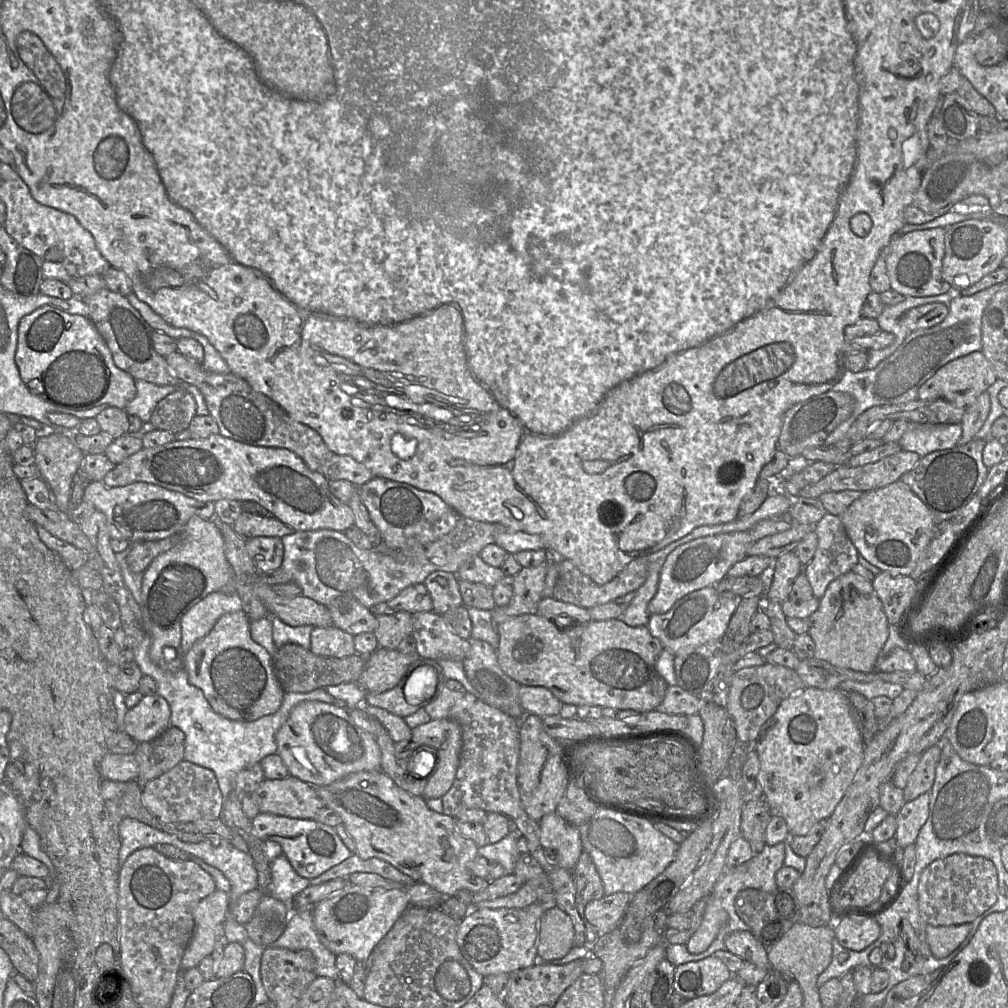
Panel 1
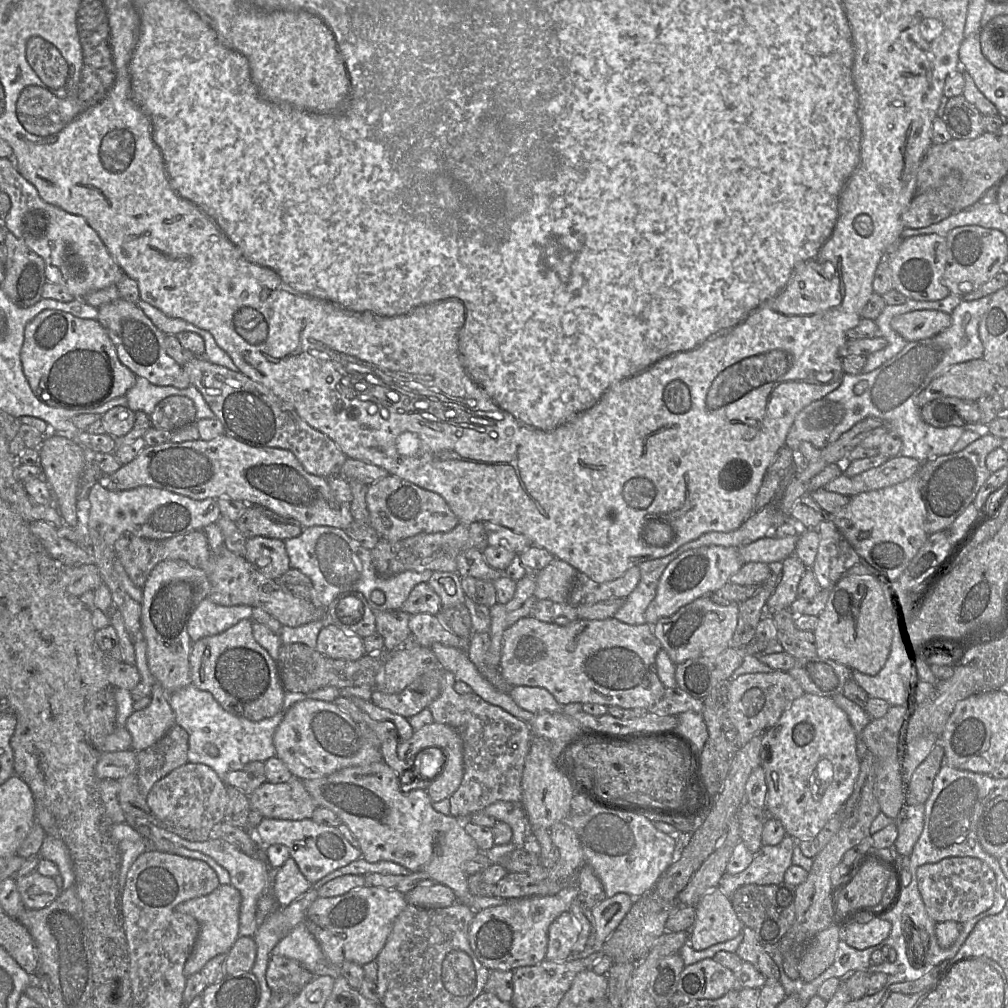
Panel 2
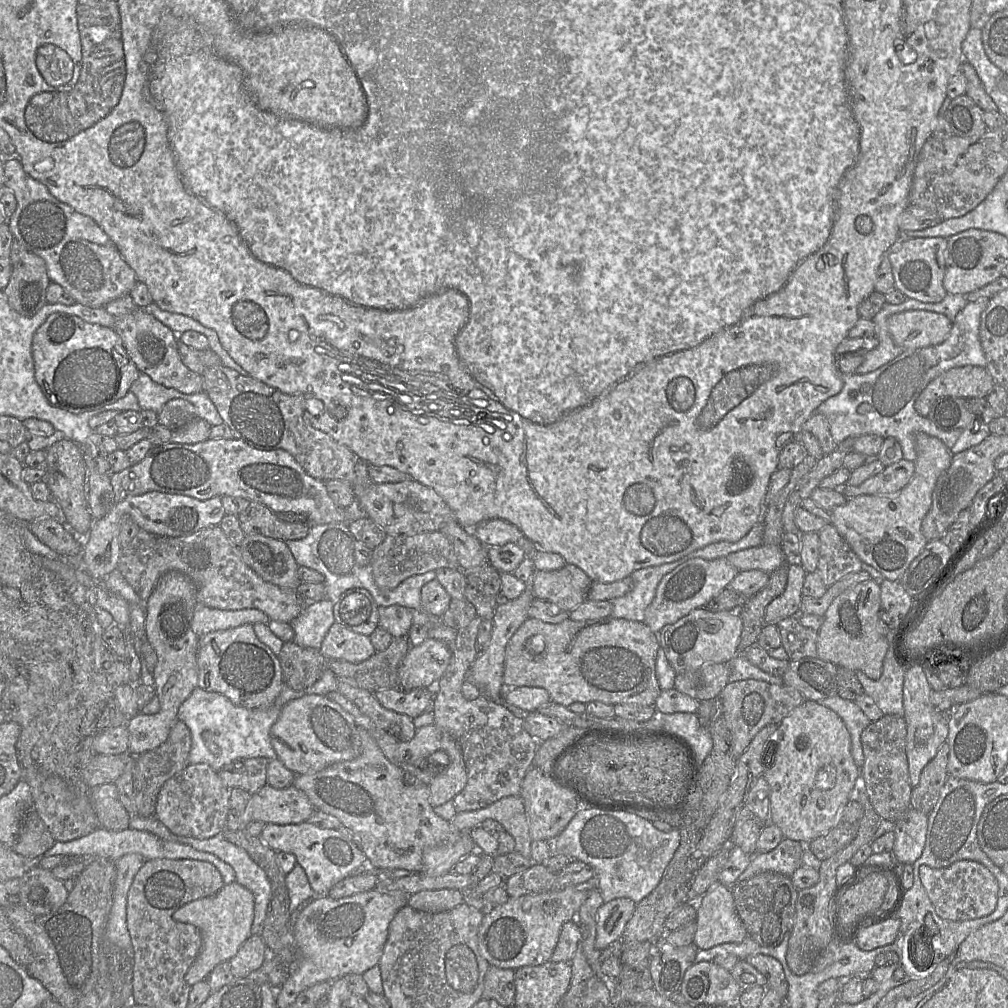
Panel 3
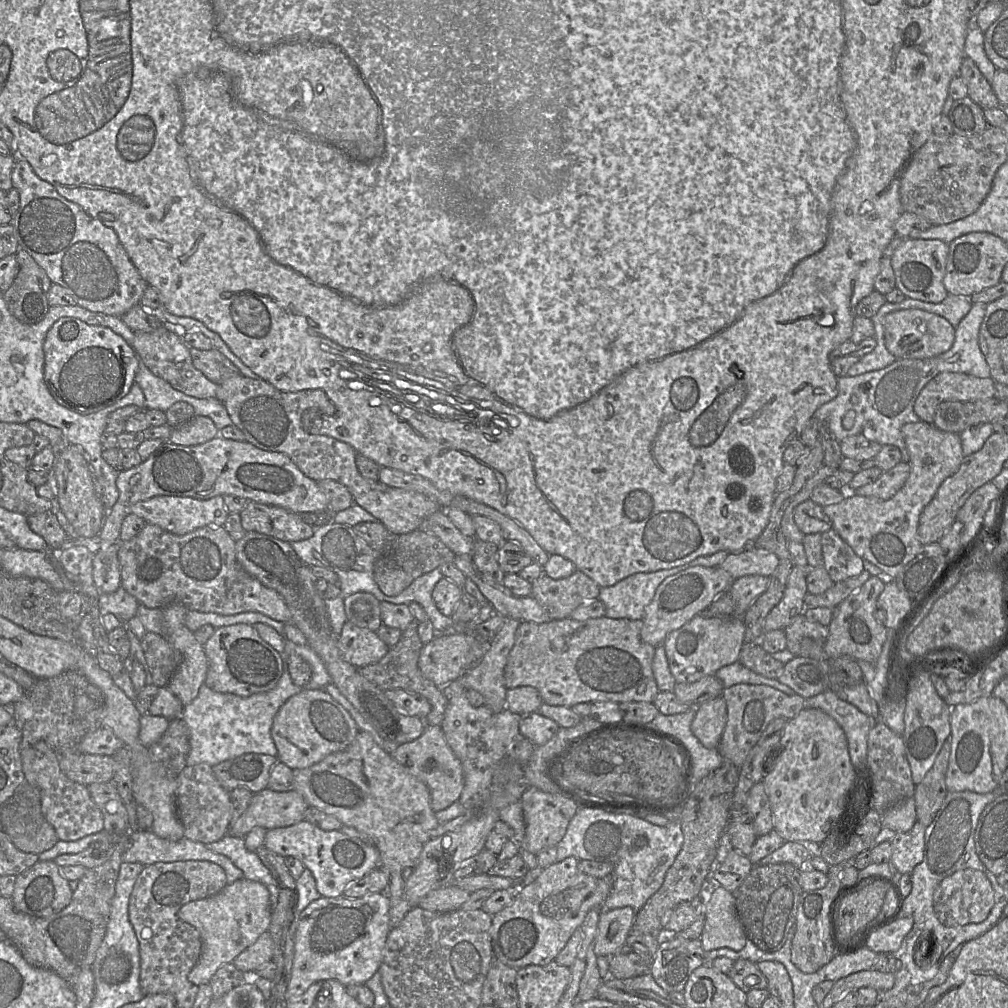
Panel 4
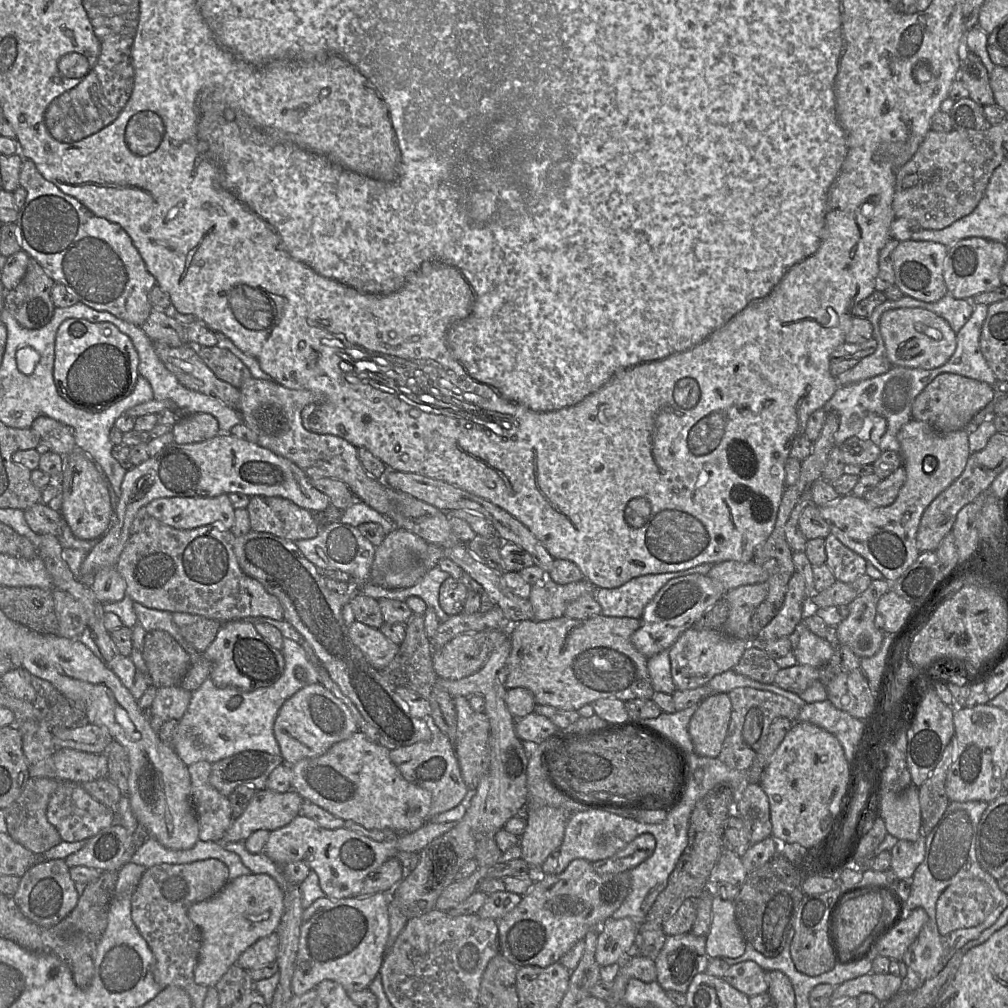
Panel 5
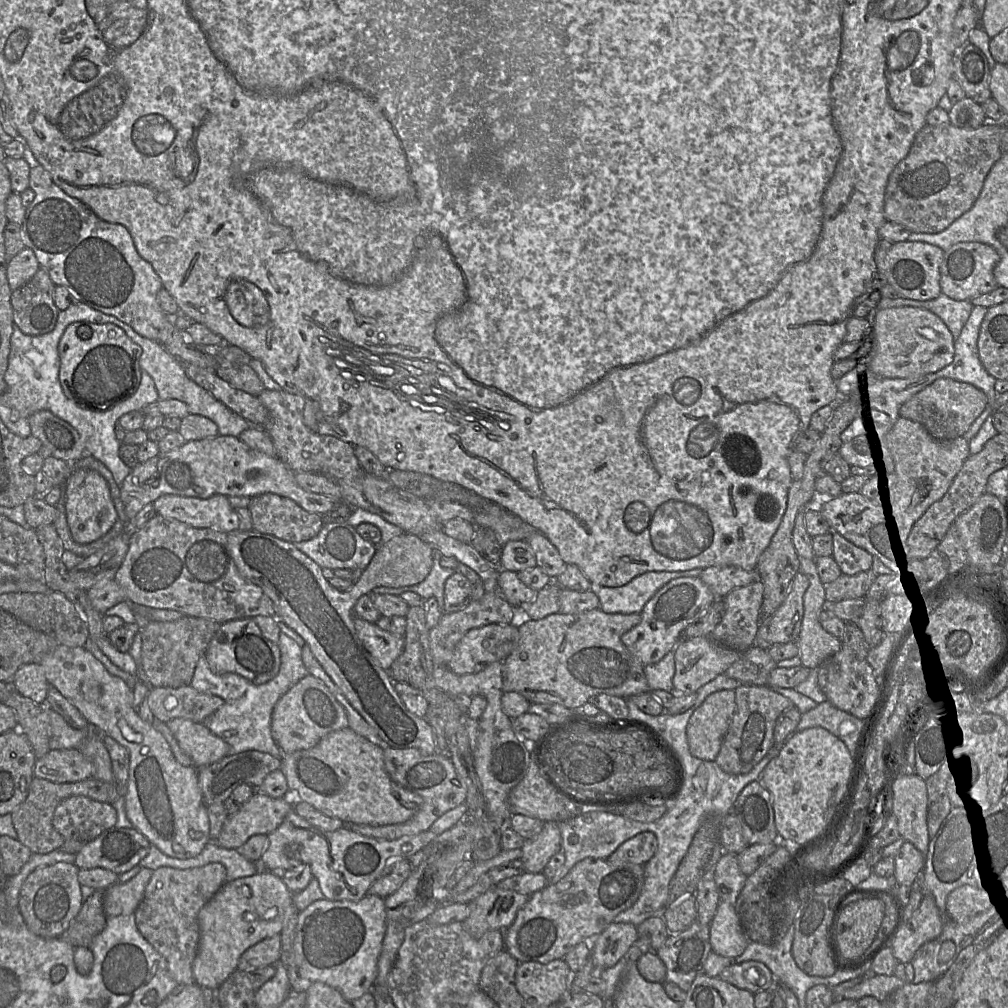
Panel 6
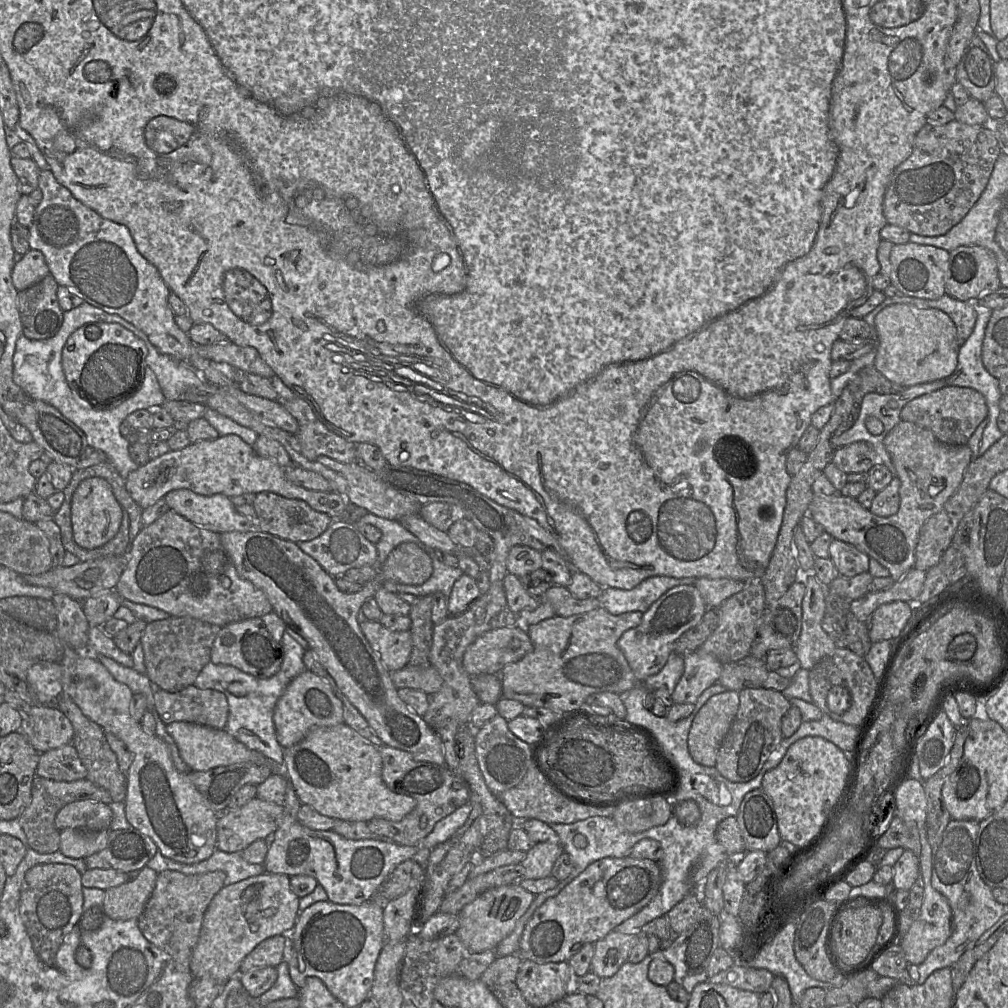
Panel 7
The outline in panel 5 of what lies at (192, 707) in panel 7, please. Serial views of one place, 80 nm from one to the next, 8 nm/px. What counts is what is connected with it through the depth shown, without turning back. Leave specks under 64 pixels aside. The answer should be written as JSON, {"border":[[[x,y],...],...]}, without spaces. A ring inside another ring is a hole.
{"border":[[[180,686],[158,688],[151,706],[153,716],[164,722],[178,720],[183,717],[190,703],[192,692]]]}

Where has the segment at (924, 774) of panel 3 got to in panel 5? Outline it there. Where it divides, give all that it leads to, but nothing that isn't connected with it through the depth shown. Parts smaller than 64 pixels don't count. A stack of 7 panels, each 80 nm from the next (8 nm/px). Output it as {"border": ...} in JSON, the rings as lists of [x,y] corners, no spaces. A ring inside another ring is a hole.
{"border":[[[951,739],[934,770],[919,786],[921,836],[927,836],[931,832],[950,803],[945,790],[945,782],[952,763],[952,754],[953,742]]]}

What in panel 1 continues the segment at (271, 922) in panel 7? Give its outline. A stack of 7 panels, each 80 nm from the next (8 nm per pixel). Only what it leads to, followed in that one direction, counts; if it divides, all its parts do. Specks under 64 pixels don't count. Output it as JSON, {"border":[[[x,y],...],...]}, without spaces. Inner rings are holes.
{"border":[[[216,890],[202,899],[192,911],[195,922],[194,932],[181,961],[181,969],[186,971],[197,967],[216,946],[224,945],[224,924],[229,915],[229,895]]]}

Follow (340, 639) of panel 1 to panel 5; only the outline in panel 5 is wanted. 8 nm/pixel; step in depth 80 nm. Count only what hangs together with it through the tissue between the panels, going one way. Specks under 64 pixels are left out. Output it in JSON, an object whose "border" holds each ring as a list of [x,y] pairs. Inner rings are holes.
{"border":[[[355,621],[348,631],[353,644],[377,670],[387,667],[399,650],[399,645],[387,639],[379,629],[363,623]]]}

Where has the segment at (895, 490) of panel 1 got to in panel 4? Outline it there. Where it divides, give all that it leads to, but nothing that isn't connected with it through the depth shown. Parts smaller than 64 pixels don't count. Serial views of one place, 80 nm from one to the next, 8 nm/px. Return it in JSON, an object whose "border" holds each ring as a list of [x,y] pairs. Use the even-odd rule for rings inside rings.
{"border":[[[925,421],[906,423],[901,428],[909,454],[910,473],[904,485],[890,499],[882,500],[874,497],[860,496],[847,492],[845,498],[835,504],[822,507],[831,520],[832,528],[863,560],[867,560],[891,578],[899,572],[920,551],[923,546],[918,540],[918,523],[924,508],[931,502],[939,486],[958,469],[964,458],[960,435],[938,429]]]}

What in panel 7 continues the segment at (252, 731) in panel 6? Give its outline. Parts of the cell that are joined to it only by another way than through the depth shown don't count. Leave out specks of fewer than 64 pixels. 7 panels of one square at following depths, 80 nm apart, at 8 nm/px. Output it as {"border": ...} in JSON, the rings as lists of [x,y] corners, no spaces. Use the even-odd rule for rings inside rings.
{"border":[[[287,632],[283,633],[280,643],[283,648],[283,662],[281,669],[271,678],[258,679],[236,667],[209,662],[193,684],[197,688],[216,690],[226,696],[229,715],[224,730],[248,749],[262,753],[269,759],[273,772],[283,772],[284,755],[284,748],[276,739],[273,723],[274,708],[288,684],[306,670],[303,663],[305,650]]]}

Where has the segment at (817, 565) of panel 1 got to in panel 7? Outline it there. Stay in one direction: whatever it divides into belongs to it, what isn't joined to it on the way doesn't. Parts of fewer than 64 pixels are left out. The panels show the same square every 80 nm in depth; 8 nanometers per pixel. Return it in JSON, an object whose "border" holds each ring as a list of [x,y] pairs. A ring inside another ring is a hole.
{"border":[[[833,538],[829,552],[829,558],[842,576],[853,577],[868,571],[869,556],[849,543]]]}

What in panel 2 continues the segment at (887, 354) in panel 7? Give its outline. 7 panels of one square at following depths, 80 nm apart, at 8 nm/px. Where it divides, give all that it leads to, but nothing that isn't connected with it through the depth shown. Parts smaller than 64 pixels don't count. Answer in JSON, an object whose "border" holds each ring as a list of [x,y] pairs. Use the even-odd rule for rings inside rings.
{"border":[[[915,310],[895,316],[892,329],[907,342],[935,336],[951,325],[951,316],[937,310]]]}

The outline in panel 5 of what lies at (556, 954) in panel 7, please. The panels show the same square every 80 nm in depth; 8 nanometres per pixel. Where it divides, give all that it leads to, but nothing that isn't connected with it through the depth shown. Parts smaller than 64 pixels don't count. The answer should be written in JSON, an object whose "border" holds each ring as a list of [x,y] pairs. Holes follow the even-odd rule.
{"border":[[[573,860],[560,874],[547,874],[522,896],[521,902],[497,921],[500,953],[518,968],[556,963],[587,932],[599,929],[624,902],[631,889],[629,871],[598,874],[591,862]]]}

